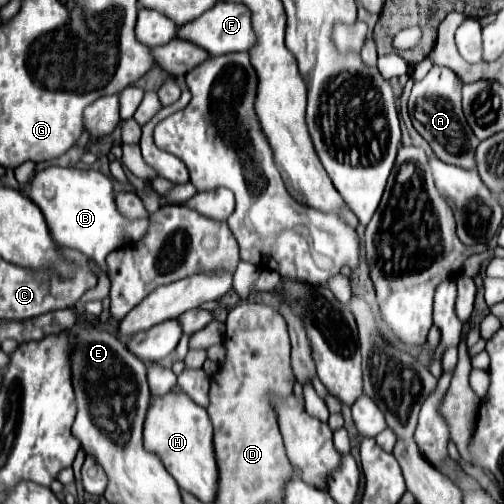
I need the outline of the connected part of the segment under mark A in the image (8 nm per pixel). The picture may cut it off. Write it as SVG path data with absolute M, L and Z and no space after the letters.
M434 66L422 80L414 80L408 112L418 134L432 146L434 154L446 162L466 170L476 170L476 148L480 140L470 130L460 104L462 80L454 72L446 72L442 66Z

